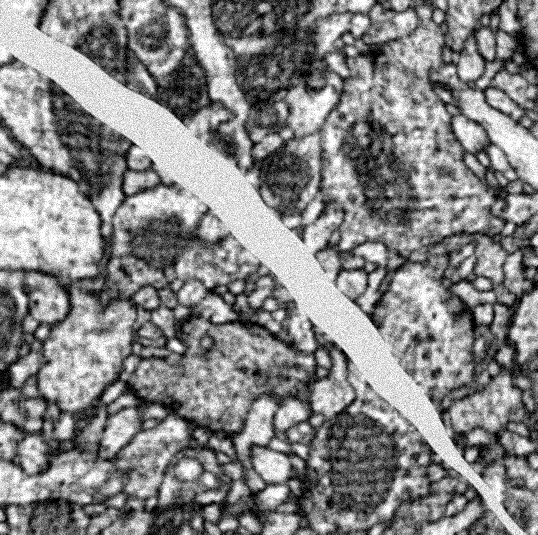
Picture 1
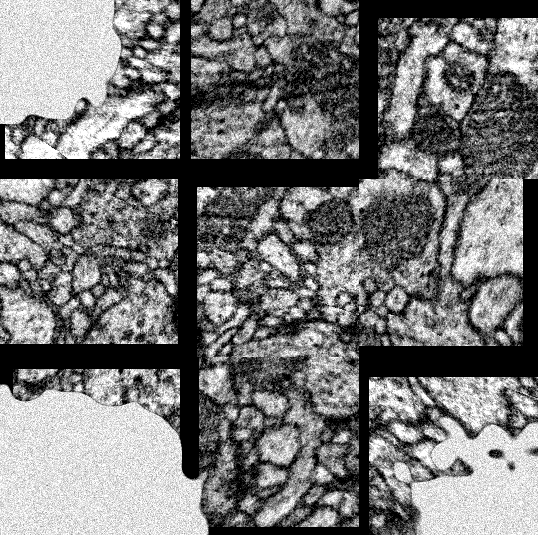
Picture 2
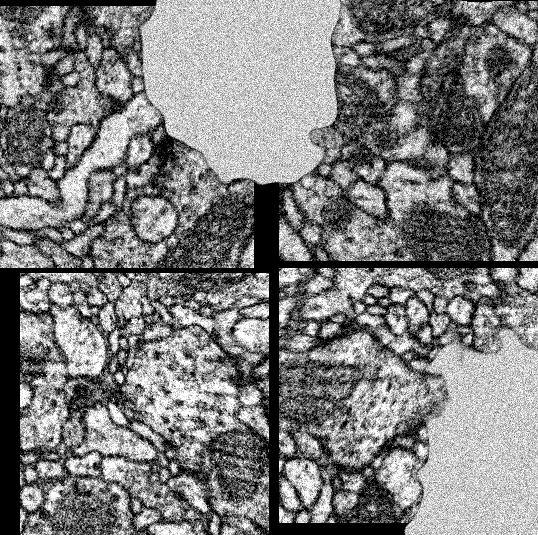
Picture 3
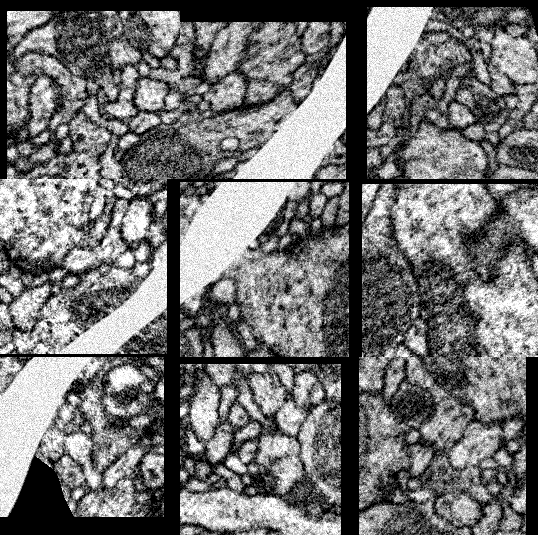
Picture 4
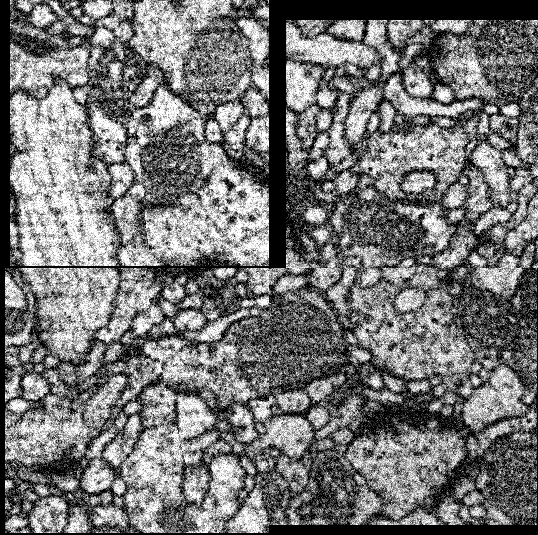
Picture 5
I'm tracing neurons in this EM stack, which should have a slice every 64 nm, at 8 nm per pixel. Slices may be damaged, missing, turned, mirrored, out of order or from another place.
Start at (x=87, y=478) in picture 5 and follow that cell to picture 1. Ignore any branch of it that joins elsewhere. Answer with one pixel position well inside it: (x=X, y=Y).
(x=120, y=431)

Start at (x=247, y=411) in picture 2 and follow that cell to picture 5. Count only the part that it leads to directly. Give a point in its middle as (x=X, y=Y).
(x=296, y=402)

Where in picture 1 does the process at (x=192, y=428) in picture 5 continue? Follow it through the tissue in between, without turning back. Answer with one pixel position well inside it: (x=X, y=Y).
(x=150, y=454)

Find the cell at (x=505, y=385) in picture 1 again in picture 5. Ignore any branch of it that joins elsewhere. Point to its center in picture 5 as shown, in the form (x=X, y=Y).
(x=499, y=399)

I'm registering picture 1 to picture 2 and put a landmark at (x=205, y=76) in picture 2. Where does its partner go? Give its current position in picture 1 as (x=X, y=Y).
(x=411, y=50)

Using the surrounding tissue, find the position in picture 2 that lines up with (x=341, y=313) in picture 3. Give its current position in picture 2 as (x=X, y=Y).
(x=289, y=308)

